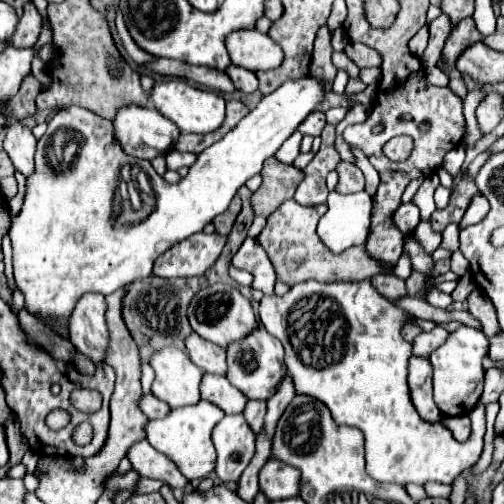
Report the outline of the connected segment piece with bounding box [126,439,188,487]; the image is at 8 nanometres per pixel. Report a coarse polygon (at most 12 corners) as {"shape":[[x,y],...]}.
{"shape":[[146,439],[126,453],[142,477],[162,479],[172,487],[188,481]]}

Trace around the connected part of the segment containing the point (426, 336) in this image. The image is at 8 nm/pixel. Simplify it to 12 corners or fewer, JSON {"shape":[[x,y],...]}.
{"shape":[[440,325],[414,339],[412,353],[428,357],[448,337]]}

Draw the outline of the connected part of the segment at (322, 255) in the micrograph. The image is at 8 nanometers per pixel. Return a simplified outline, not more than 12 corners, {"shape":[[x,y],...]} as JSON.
{"shape":[[288,199],[258,241],[278,279],[378,275],[364,245],[334,255],[316,233],[326,205]]}

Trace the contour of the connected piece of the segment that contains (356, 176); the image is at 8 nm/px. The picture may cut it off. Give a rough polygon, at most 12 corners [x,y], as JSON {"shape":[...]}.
{"shape":[[340,161],[336,171],[338,193],[348,195],[364,189],[358,167]]}

